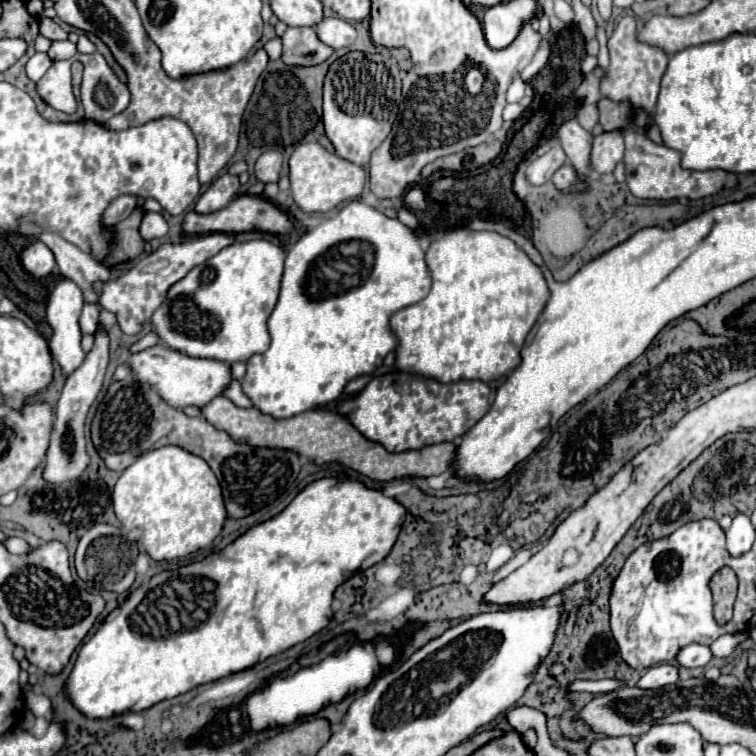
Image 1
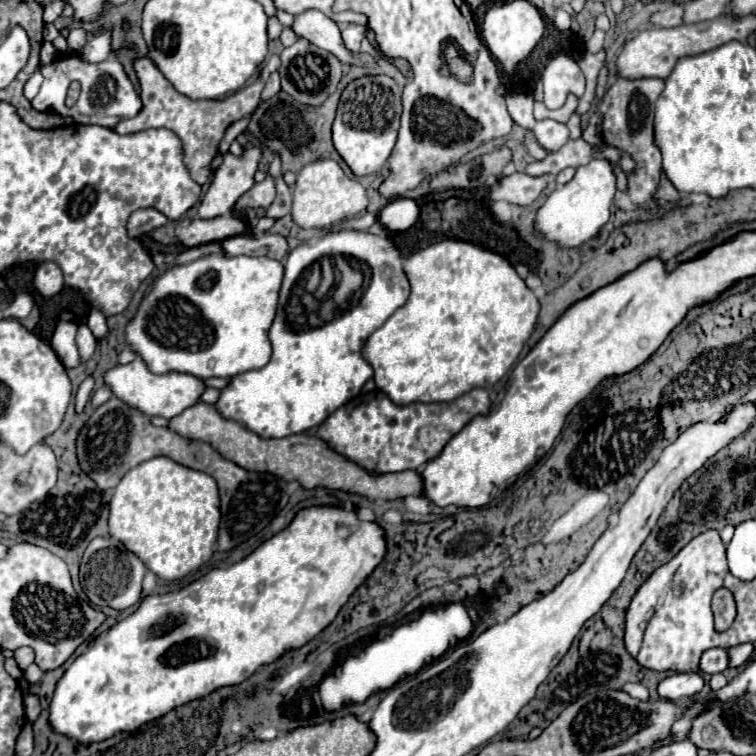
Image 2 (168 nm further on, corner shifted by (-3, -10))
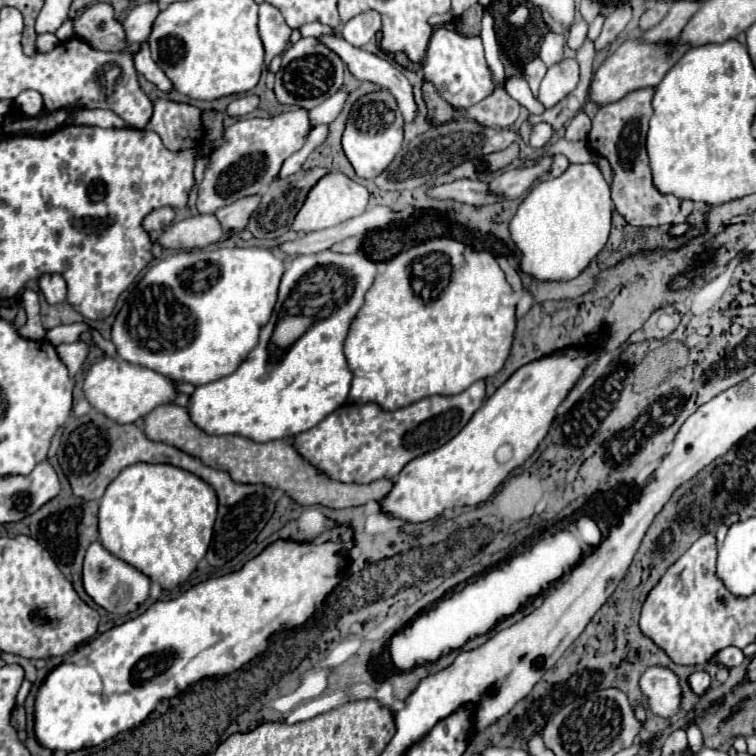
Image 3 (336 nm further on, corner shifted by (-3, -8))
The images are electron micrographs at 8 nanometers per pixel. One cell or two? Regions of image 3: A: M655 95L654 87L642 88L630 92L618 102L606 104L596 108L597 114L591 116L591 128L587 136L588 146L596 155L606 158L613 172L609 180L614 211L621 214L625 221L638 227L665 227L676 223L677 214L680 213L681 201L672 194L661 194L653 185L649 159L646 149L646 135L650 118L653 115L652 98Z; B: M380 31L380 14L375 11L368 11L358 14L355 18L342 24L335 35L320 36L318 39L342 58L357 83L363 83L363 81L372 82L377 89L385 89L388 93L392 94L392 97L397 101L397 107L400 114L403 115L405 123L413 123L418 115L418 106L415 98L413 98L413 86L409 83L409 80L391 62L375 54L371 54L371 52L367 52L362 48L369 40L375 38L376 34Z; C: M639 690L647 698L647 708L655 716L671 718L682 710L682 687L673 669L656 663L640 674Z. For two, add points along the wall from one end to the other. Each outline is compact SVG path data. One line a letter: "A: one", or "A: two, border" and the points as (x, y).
A: one
B: two, border (338, 30), (339, 34), (352, 45), (361, 48)
C: one

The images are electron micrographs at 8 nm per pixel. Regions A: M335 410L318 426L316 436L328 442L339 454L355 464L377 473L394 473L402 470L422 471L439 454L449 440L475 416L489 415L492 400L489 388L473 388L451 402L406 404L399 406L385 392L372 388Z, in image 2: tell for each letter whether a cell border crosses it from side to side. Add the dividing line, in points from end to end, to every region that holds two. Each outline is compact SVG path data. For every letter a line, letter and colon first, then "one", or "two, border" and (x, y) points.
A: one

